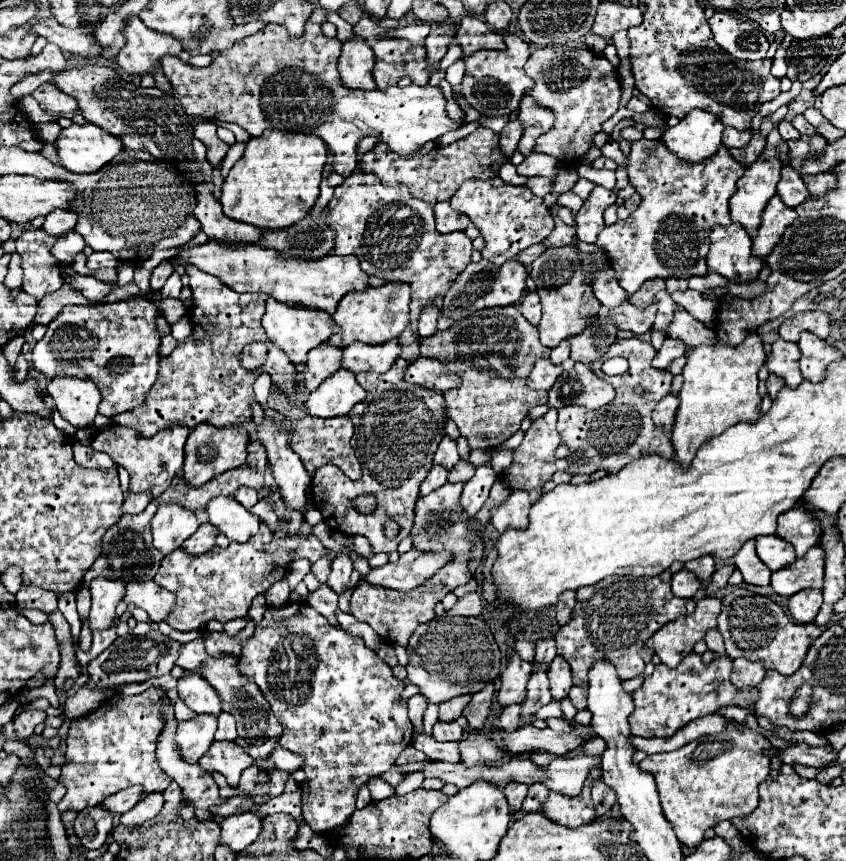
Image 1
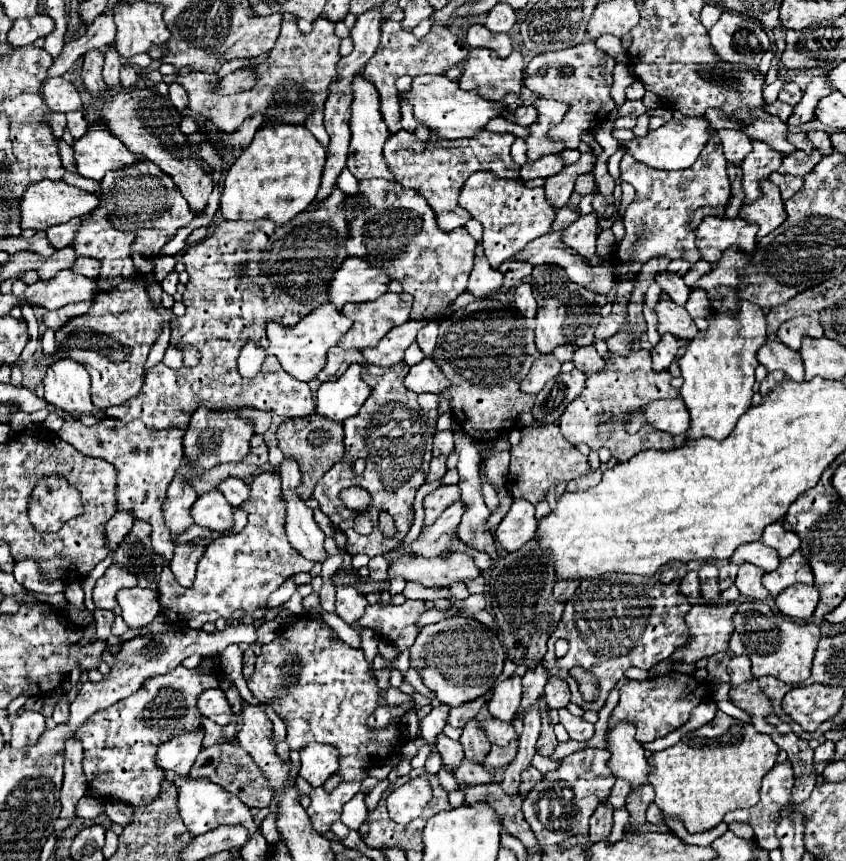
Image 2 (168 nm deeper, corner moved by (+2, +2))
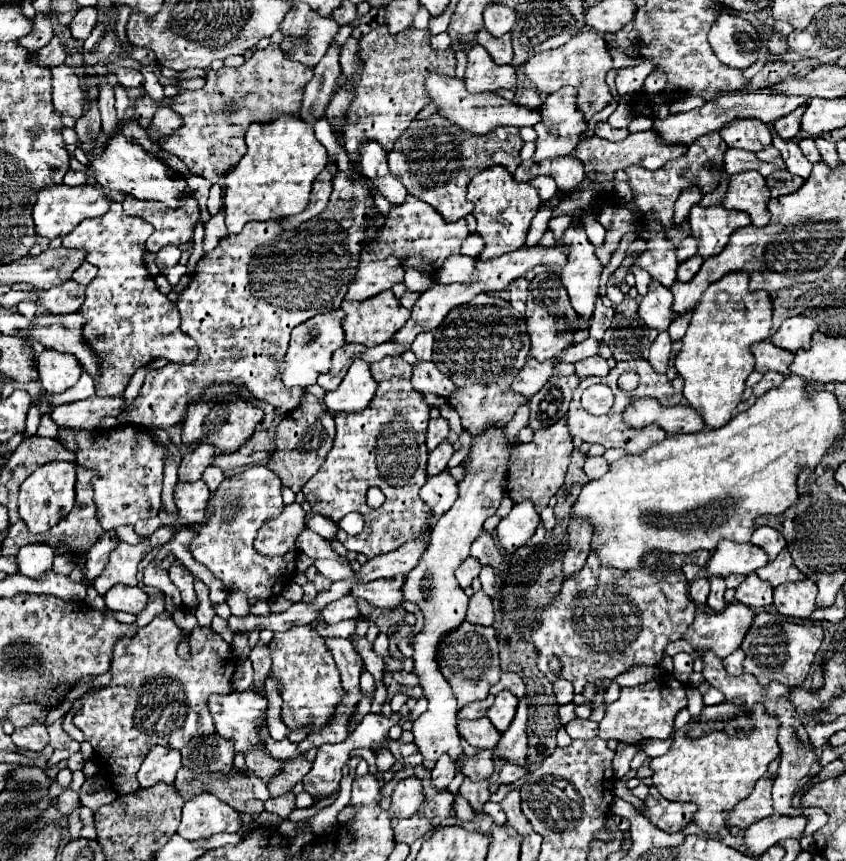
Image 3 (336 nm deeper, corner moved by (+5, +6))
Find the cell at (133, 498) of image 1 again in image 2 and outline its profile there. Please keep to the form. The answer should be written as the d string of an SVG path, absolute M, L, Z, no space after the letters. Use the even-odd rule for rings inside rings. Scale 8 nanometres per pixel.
M117 510L113 514L113 518L105 526L109 550L113 550L113 546L117 546L117 542L121 542L121 538L125 538L125 534L131 530L131 524L133 524L133 514L129 510Z

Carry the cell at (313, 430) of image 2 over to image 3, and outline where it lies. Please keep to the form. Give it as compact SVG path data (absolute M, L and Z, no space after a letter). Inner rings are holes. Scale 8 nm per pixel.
M306 394L308 402L304 408L292 410L280 424L278 424L278 436L276 436L276 450L270 456L268 468L282 480L282 486L290 488L294 494L302 490L302 486L318 472L322 466L326 454L332 448L334 442L334 418L330 412L326 412L318 400L310 400L314 396Z

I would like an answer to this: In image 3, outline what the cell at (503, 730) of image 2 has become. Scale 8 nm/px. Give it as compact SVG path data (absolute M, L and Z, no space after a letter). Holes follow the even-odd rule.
M478 718L478 720L460 720L458 722L458 732L470 746L476 748L494 748L500 740L498 730L490 726L488 718Z

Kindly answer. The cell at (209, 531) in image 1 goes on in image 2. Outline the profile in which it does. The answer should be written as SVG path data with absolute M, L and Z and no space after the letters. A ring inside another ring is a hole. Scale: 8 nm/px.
M185 542L185 544L175 546L175 554L169 566L181 586L191 586L197 562L203 556L203 552L205 552L205 546L195 544L195 542Z

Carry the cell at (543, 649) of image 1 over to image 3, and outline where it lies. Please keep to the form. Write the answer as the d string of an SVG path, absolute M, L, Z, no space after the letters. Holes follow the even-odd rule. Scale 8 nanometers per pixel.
M522 698L518 704L516 718L510 724L510 730L502 734L498 746L494 748L494 754L498 758L506 762L518 762L520 766L526 764L526 718L528 718L526 698Z

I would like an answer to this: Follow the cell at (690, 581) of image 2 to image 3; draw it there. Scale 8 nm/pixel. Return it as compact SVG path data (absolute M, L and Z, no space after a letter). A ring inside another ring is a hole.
M698 578L690 584L690 596L696 604L706 604L706 598L708 598L708 592L710 592L710 582L708 578Z

